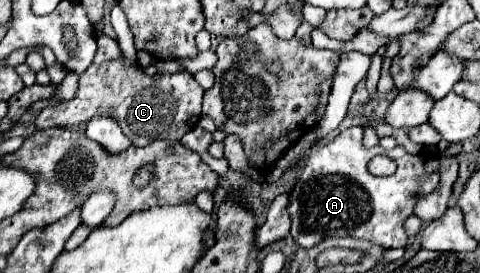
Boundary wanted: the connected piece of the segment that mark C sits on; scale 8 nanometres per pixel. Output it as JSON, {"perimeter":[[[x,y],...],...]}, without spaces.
{"perimeter":[[[127,57],[117,61],[105,61],[101,65],[91,65],[81,73],[79,89],[73,99],[61,101],[51,109],[43,109],[35,119],[37,129],[49,127],[83,127],[99,113],[111,113],[121,123],[123,133],[131,139],[135,147],[145,147],[157,139],[181,139],[191,131],[201,119],[201,99],[203,89],[185,71],[173,75],[145,75],[143,69],[129,61]]]}

